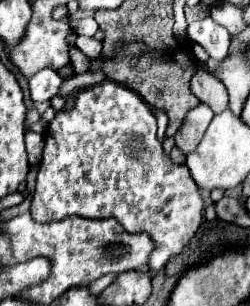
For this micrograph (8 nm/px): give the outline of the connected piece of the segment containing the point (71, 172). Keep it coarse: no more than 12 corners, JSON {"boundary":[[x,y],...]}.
{"boundary":[[106,79],[46,131],[30,213],[114,217],[164,269],[202,223],[148,103]]}

